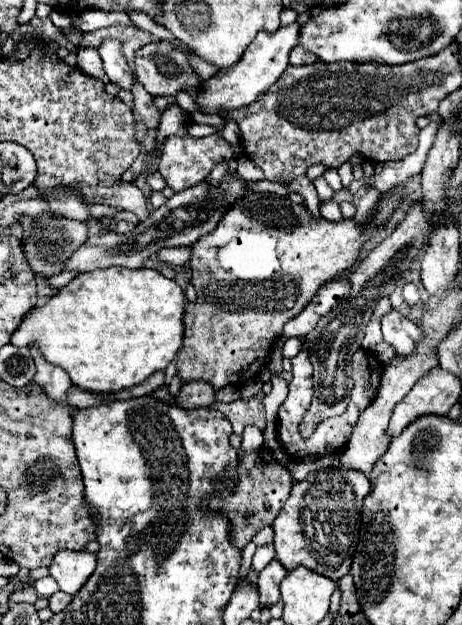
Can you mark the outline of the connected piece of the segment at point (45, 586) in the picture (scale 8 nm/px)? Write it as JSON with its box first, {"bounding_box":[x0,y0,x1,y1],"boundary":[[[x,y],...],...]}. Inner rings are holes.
{"bounding_box":[34,576,60,598],"boundary":[[[50,576],[36,580],[34,588],[36,588],[36,592],[38,592],[40,596],[44,596],[44,598],[50,598],[54,592],[58,592],[58,590],[60,590],[60,588],[58,588],[58,584],[56,584]]]}

